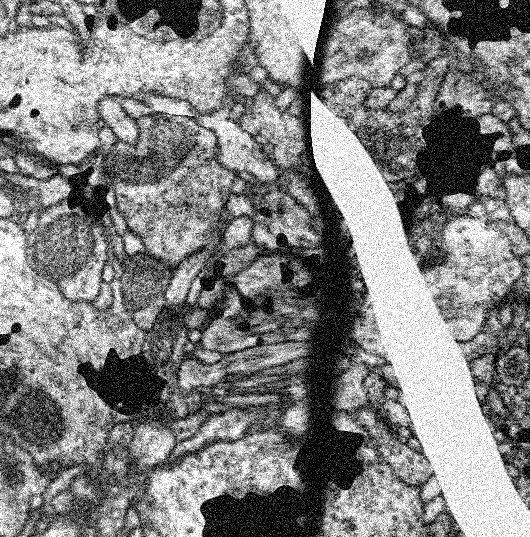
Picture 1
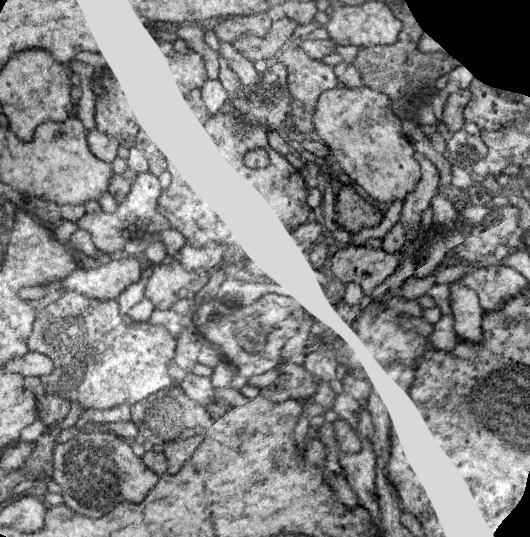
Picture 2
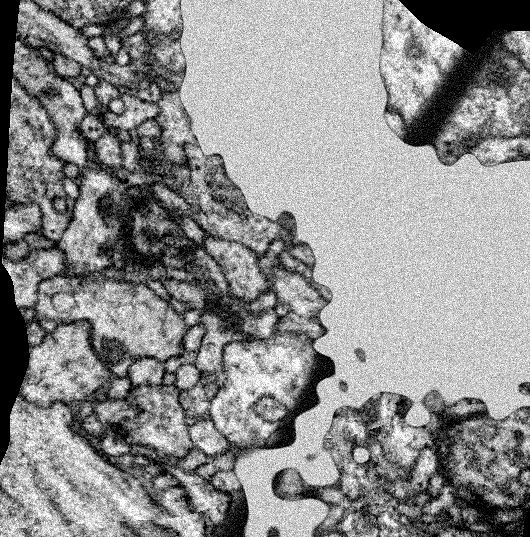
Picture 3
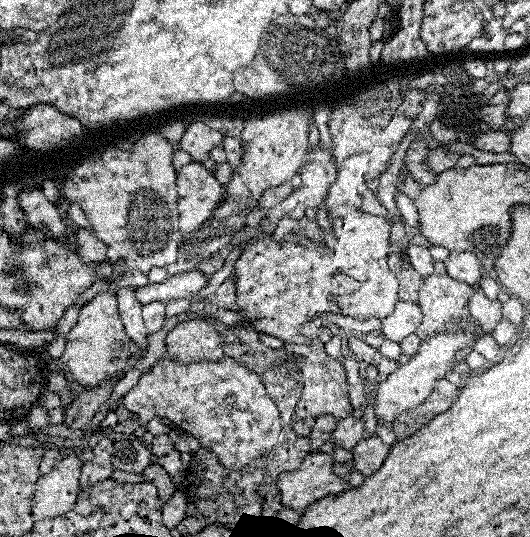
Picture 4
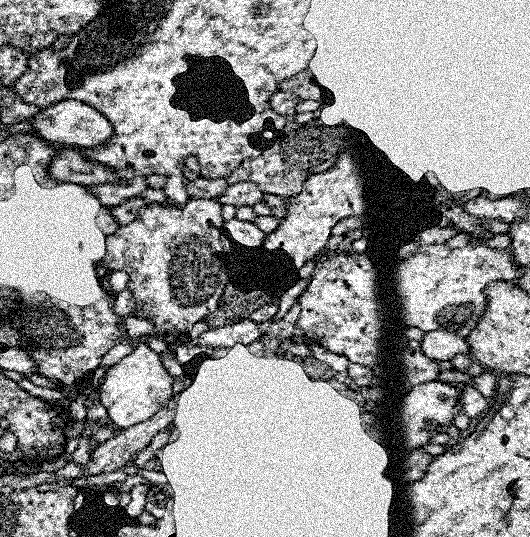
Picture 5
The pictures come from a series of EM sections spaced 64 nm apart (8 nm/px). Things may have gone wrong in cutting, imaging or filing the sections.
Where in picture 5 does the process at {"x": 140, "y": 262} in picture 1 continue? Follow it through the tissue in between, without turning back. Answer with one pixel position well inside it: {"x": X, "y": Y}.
{"x": 307, "y": 150}

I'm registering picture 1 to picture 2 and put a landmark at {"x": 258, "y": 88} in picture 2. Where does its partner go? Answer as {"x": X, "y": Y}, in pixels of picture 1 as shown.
{"x": 412, "y": 137}

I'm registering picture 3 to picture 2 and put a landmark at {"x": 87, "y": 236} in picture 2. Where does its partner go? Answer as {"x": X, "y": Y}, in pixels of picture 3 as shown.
{"x": 190, "y": 282}

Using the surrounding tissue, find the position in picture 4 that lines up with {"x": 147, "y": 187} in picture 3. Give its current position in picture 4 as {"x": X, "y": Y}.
{"x": 472, "y": 78}

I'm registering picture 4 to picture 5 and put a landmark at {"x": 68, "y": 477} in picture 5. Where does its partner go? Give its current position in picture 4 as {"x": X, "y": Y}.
{"x": 33, "y": 434}

